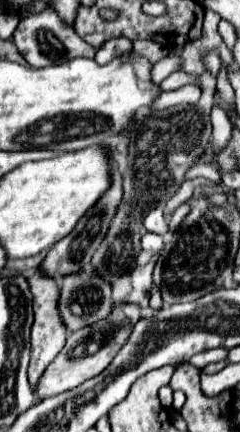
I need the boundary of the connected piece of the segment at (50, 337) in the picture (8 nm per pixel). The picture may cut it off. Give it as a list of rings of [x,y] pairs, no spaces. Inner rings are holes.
[[[40,267],[34,269],[34,275],[28,277],[30,293],[34,297],[34,323],[32,323],[32,353],[30,353],[30,367],[28,367],[28,379],[30,385],[34,387],[38,383],[38,377],[44,373],[46,365],[62,351],[64,341],[66,341],[66,329],[58,317],[56,309],[56,299],[58,299],[58,283],[42,273]]]

